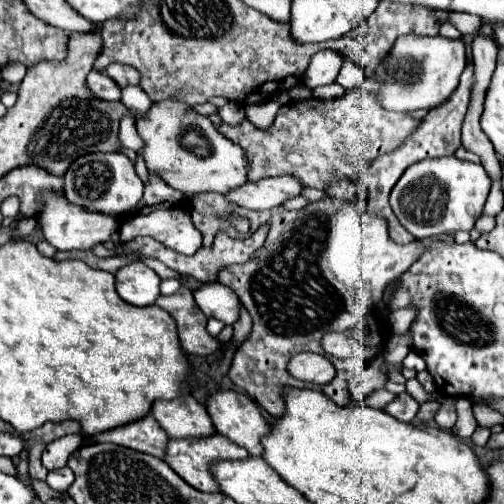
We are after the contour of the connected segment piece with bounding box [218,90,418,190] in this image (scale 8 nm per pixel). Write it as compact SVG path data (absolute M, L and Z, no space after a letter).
M352 90L340 98L294 100L278 110L276 124L268 130L256 128L244 120L240 126L222 124L218 130L238 144L248 158L248 180L268 176L294 176L304 186L326 190L330 176L350 178L362 184L362 170L380 154L392 152L416 128L418 120L404 112L386 112L376 102L374 94Z

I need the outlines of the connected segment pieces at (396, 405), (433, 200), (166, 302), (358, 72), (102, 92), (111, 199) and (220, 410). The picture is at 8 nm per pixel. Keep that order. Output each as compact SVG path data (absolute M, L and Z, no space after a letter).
M402 392L402 394L398 394L396 400L390 402L384 410L386 410L388 414L392 414L394 418L402 420L402 422L410 422L410 420L416 416L418 408L420 408L420 404L418 404L408 392Z
M446 156L446 158L428 158L422 162L416 162L410 166L402 178L396 182L396 186L390 192L390 206L398 218L398 222L418 240L428 240L428 238L440 238L446 234L454 234L458 230L472 230L476 220L480 218L486 198L490 192L490 176L480 164L464 162L458 160L456 156Z
M182 286L172 296L160 296L156 300L156 306L164 308L176 320L178 336L186 352L206 356L220 348L220 342L206 332L206 316L196 306L190 288Z
M346 60L344 66L340 68L340 74L338 74L336 82L340 86L344 86L346 90L352 90L352 88L356 88L356 86L360 86L364 82L364 70L358 64Z
M90 72L86 78L86 84L98 98L104 98L108 102L120 100L120 86L104 72Z
M92 152L86 156L80 156L70 170L64 176L64 194L72 204L80 204L88 210L94 212L104 212L110 216L122 216L138 206L144 194L144 184L136 176L132 162L120 154L102 154L102 152Z
M226 388L224 390L214 390L214 394L210 394L206 398L206 410L208 410L210 418L212 418L214 428L220 434L228 436L238 446L244 446L252 456L260 456L260 452L262 452L260 438L264 434L268 434L268 430L266 430L268 422L264 418L264 414L260 412L258 404L250 396L246 396L242 392L236 392L236 390L226 390Z

